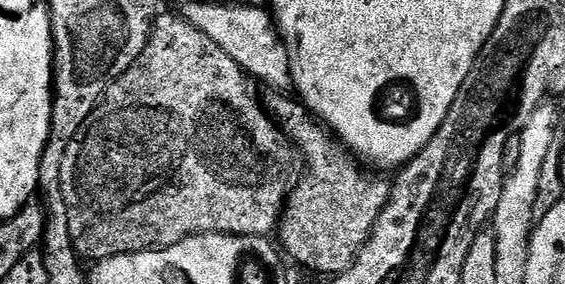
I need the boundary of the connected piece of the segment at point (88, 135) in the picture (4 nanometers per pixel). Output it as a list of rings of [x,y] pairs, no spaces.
[[[158,16],[153,32],[149,35],[147,47],[143,47],[139,59],[135,59],[135,63],[131,63],[131,67],[127,67],[127,71],[119,75],[119,79],[110,83],[101,102],[91,111],[91,115],[85,120],[85,126],[79,131],[79,135],[75,135],[75,139],[71,139],[63,155],[61,186],[65,189],[65,202],[74,218],[81,217],[81,229],[79,225],[75,233],[77,256],[86,262],[96,263],[124,253],[178,245],[183,238],[192,237],[194,233],[227,233],[231,237],[260,239],[267,236],[272,229],[274,232],[285,207],[285,198],[295,184],[293,172],[297,169],[297,161],[299,169],[299,154],[293,148],[292,141],[281,130],[281,126],[265,112],[259,97],[253,94],[252,87],[254,88],[250,78],[237,66],[235,59],[231,59],[231,55],[227,55],[223,47],[211,43],[211,39],[203,35],[203,31],[187,24],[184,16]]]

